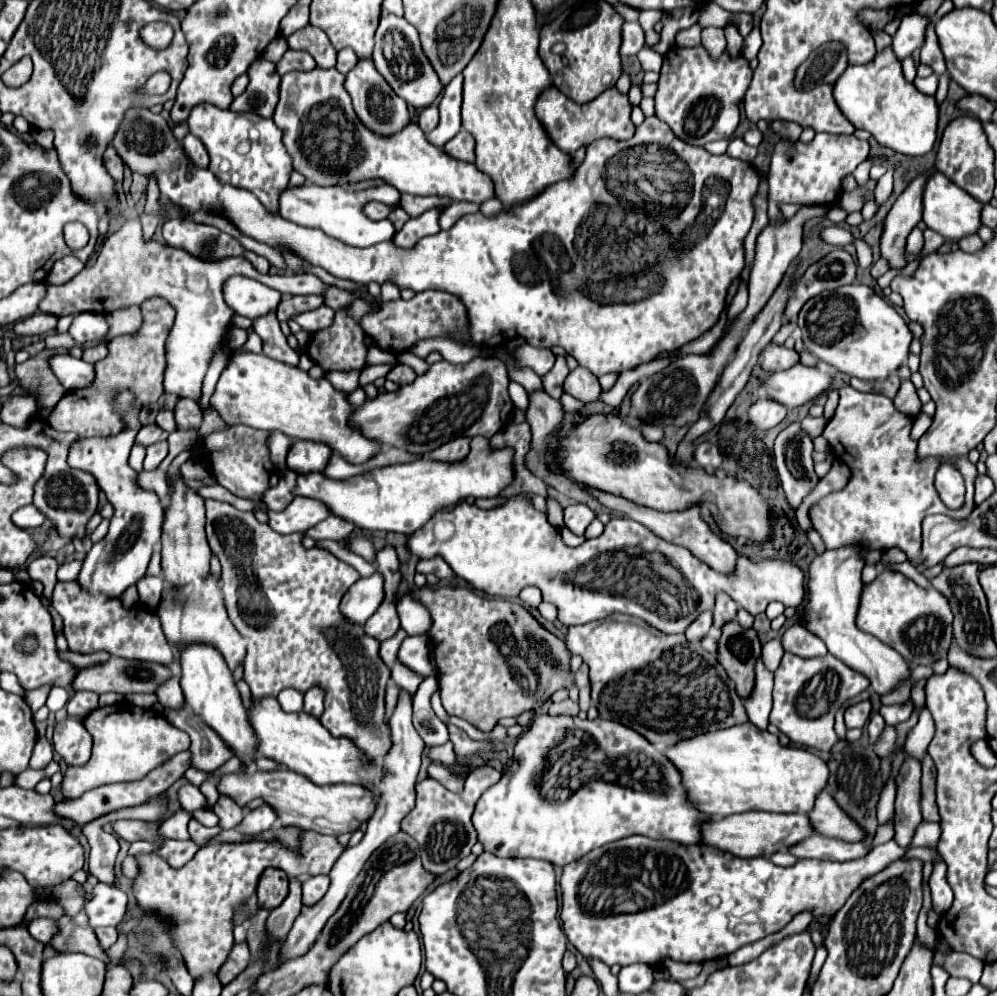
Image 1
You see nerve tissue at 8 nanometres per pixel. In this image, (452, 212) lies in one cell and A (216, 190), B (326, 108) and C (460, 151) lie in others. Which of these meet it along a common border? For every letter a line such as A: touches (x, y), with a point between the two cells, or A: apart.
A: touches (459, 219)
B: touches (467, 201)
C: apart

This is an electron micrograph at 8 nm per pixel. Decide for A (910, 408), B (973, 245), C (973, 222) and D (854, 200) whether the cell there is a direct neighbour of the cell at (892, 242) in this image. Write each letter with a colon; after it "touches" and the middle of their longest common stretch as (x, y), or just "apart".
A: apart
B: apart
C: touches (922, 195)
D: apart

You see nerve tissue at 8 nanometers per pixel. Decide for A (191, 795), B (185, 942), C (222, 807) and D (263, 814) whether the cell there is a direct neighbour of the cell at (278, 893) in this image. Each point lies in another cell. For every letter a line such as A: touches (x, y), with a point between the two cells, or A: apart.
A: apart
B: touches (265, 870)
C: apart
D: apart

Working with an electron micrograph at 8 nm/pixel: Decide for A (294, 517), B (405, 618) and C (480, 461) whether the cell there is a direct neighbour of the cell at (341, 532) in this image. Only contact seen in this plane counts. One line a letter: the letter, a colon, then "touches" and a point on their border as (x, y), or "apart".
A: touches (317, 523)
B: apart
C: touches (343, 518)

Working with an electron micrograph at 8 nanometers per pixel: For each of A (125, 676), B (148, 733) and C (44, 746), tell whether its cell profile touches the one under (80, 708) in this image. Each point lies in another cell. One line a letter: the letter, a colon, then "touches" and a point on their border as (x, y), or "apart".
A: touches (89, 690)
B: touches (89, 713)
C: apart

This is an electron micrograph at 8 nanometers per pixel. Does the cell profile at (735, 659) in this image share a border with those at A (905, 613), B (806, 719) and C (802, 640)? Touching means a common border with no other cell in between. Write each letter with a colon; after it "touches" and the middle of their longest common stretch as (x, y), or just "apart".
A: apart
B: apart
C: apart

